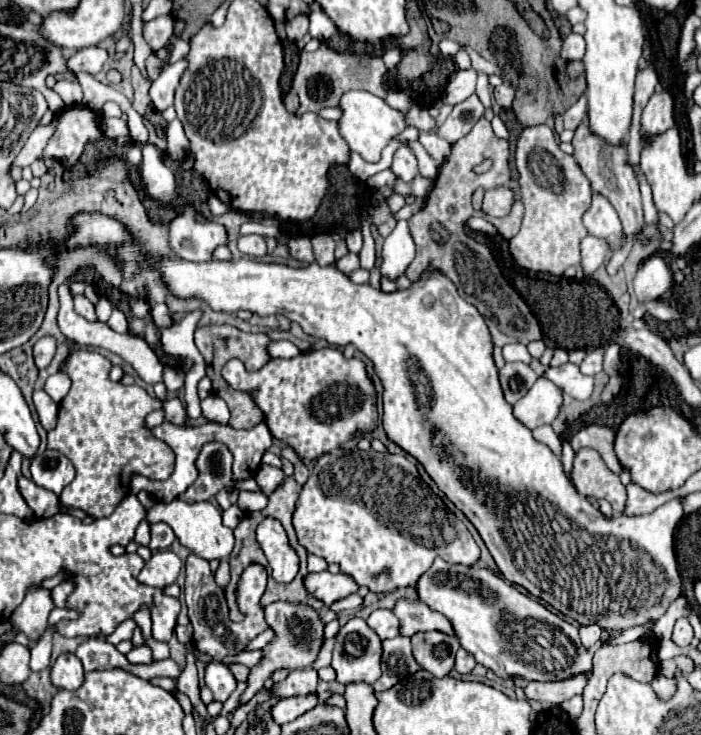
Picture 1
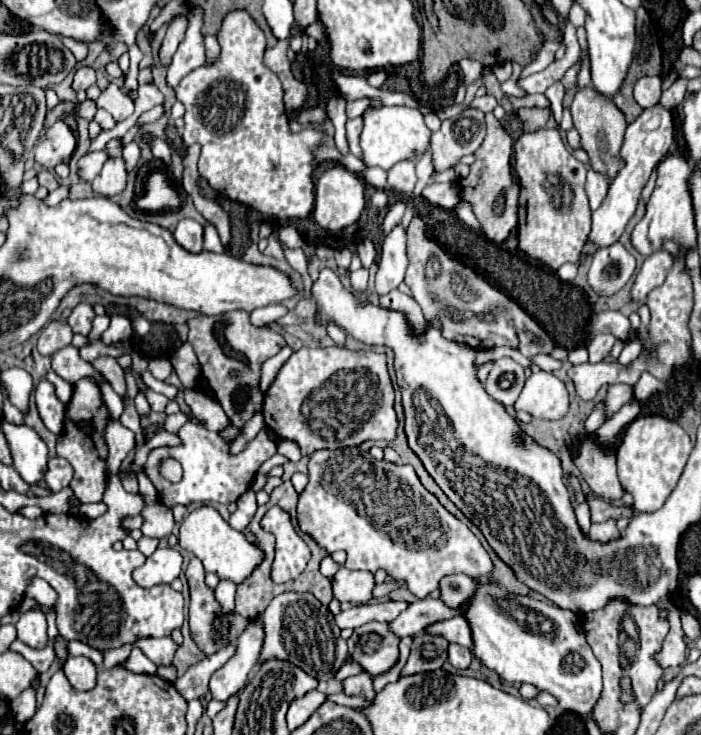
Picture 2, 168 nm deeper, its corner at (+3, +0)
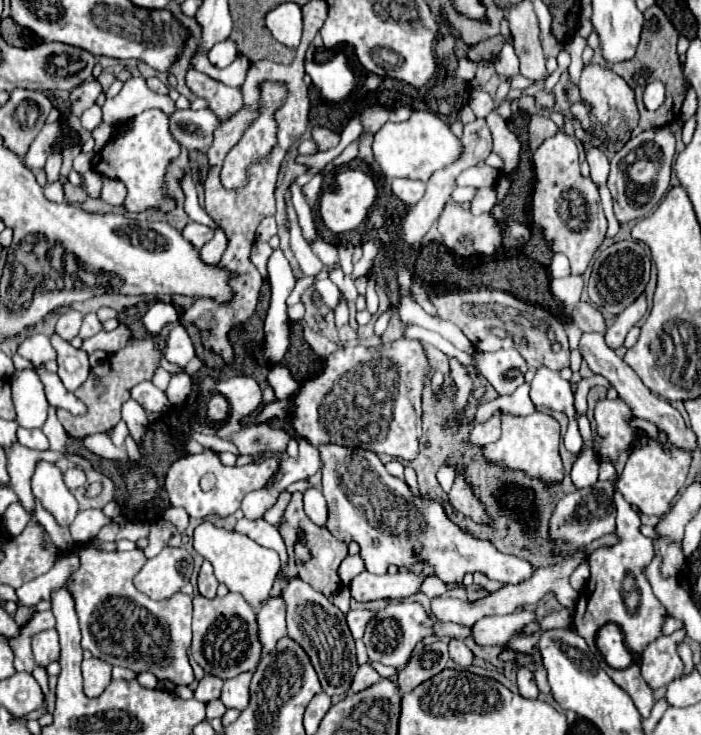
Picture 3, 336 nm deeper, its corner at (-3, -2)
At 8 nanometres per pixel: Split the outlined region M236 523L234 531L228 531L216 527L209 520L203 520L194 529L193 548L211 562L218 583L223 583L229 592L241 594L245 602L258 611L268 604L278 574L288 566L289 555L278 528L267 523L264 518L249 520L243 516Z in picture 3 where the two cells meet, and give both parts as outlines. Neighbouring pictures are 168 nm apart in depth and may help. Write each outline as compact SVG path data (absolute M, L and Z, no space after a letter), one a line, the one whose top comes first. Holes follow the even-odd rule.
M243 516L241 519L238 519L236 523L234 528L236 533L247 535L247 537L261 544L261 546L276 551L280 557L281 571L286 569L289 555L284 539L281 538L278 528L267 523L264 518L249 520Z
M203 520L194 530L192 536L194 551L211 562L217 582L223 583L229 592L241 594L245 602L257 611L266 606L271 598L274 582L278 574L282 573L278 553L261 546L247 535L216 527L209 520Z

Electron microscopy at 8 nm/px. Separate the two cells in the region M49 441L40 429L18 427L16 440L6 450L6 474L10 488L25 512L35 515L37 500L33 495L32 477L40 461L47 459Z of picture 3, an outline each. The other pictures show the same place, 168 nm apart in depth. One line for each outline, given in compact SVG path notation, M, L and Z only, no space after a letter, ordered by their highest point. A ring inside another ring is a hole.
M18 427L16 440L24 444L24 447L31 450L37 450L39 452L50 451L50 443L40 429L25 429L25 427Z
M14 440L6 450L6 474L9 474L10 488L25 512L32 516L37 506L31 486L32 477L37 464L46 459L47 452L28 449L18 440Z

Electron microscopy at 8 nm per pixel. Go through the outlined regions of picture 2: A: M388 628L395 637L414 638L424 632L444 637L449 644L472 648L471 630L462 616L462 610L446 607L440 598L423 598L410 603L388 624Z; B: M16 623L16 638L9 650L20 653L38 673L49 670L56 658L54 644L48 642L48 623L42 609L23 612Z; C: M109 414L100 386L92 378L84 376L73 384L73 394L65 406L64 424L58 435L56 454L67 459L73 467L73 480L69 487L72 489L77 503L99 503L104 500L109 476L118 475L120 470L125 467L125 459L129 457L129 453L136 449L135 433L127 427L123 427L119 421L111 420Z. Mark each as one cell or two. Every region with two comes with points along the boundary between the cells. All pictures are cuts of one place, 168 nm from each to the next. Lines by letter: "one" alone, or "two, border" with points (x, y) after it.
A: two, border (461, 614), (435, 620), (424, 631)
B: two, border (16, 638), (35, 648), (41, 648), (48, 643)
C: two, border (112, 420), (105, 427), (105, 439), (108, 447), (105, 470), (108, 476)

